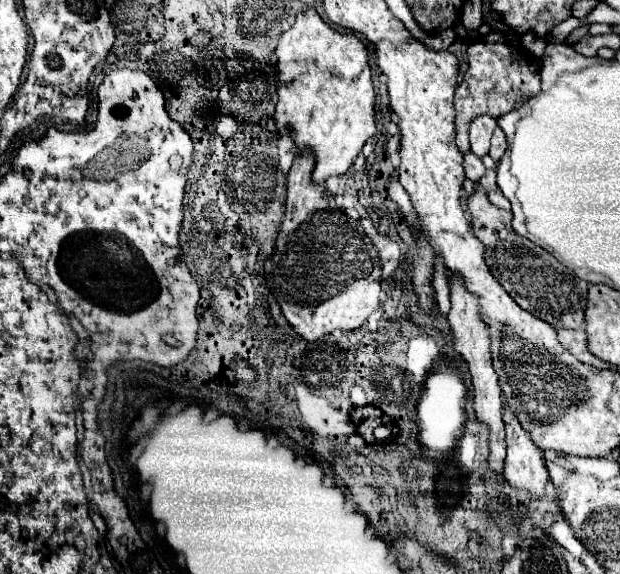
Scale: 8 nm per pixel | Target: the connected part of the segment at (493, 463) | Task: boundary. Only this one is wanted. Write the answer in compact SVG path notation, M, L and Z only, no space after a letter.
M450 284L450 300L452 300L452 310L448 314L450 322L450 334L452 334L452 346L454 350L468 362L468 370L472 376L472 386L474 386L474 414L476 420L486 424L490 430L490 454L488 454L488 468L502 476L504 472L504 458L506 458L506 448L504 448L504 422L502 422L502 394L498 386L498 374L492 368L492 356L490 356L490 334L486 332L486 324L478 318L478 300L462 288L462 284Z

